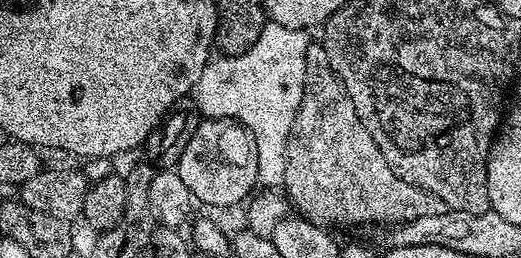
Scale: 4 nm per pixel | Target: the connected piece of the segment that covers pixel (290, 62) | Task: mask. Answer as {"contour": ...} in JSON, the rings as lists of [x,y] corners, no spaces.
{"contour":[[[266,22],[263,33],[259,33],[259,41],[255,41],[251,49],[238,55],[210,58],[191,92],[204,118],[236,119],[253,134],[259,149],[257,181],[265,189],[280,188],[285,181],[287,141],[303,101],[310,42],[310,36],[304,31]]]}

